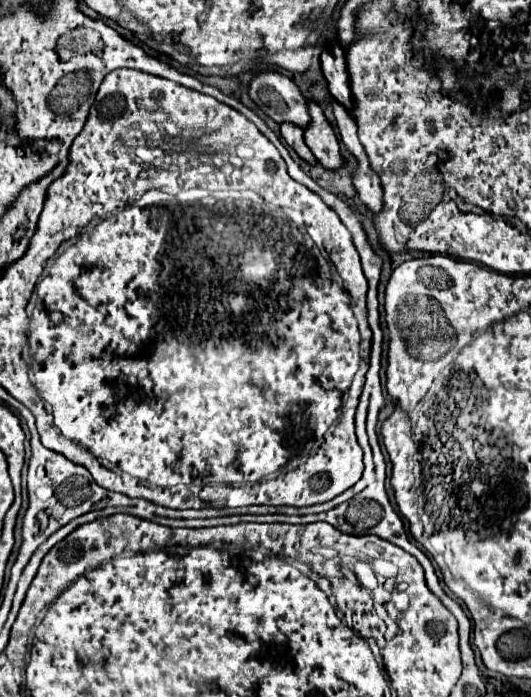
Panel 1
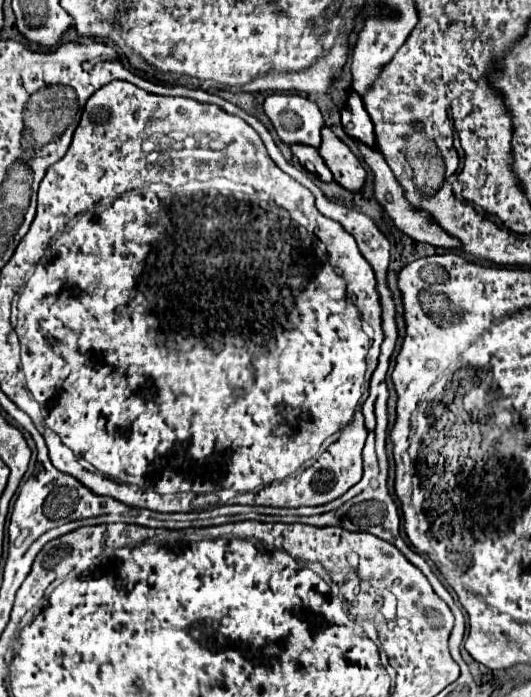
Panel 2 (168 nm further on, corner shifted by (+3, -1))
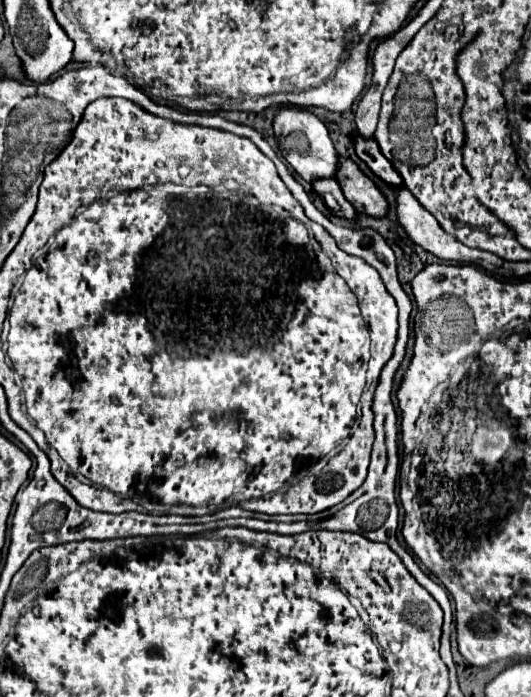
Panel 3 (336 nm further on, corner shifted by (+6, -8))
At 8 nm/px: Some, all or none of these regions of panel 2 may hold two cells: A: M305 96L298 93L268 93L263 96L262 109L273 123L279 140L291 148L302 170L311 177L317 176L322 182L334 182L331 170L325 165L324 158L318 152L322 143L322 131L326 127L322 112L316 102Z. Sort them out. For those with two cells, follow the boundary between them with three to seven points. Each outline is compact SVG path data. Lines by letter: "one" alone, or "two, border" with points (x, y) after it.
A: two, border (290, 147), (299, 143), (317, 149)

